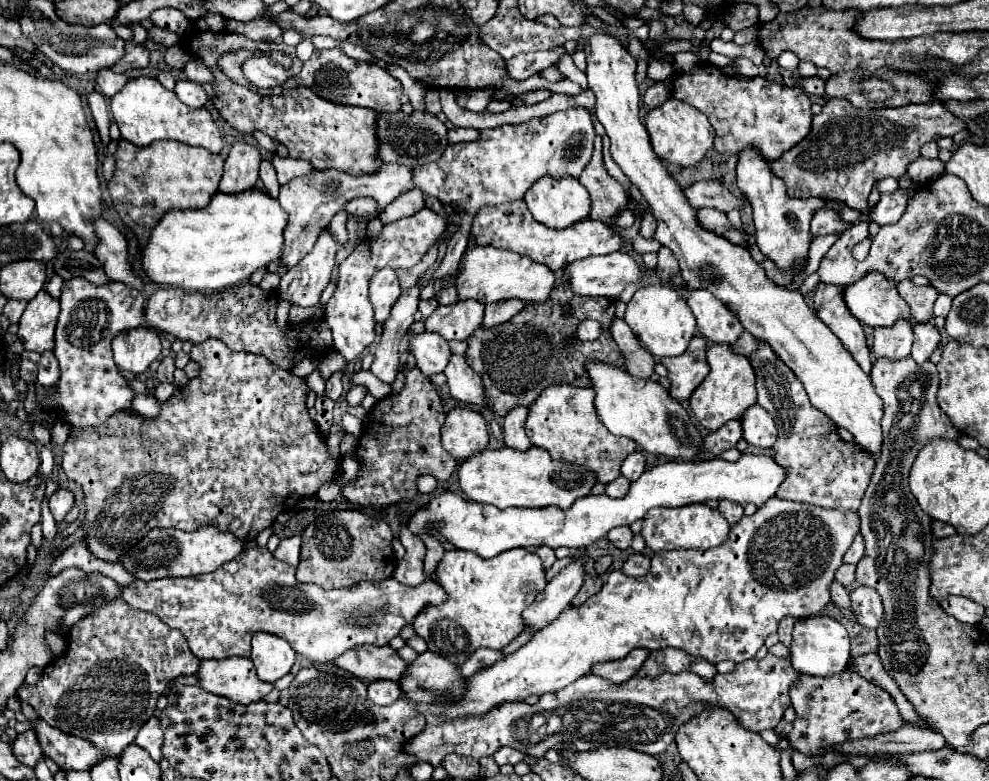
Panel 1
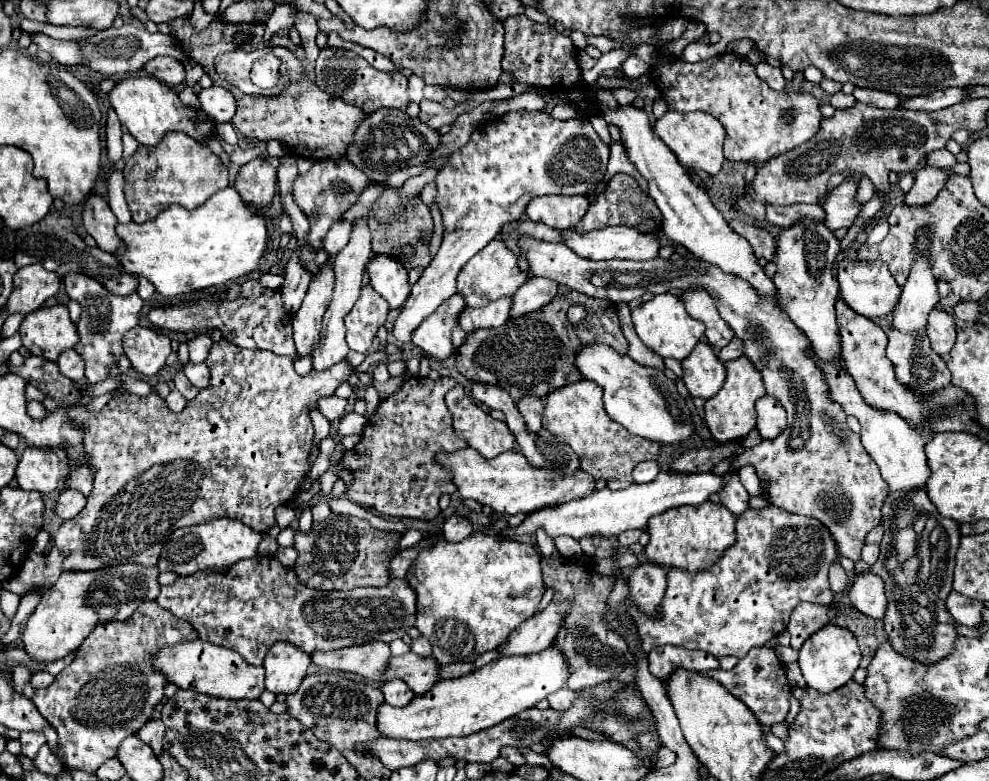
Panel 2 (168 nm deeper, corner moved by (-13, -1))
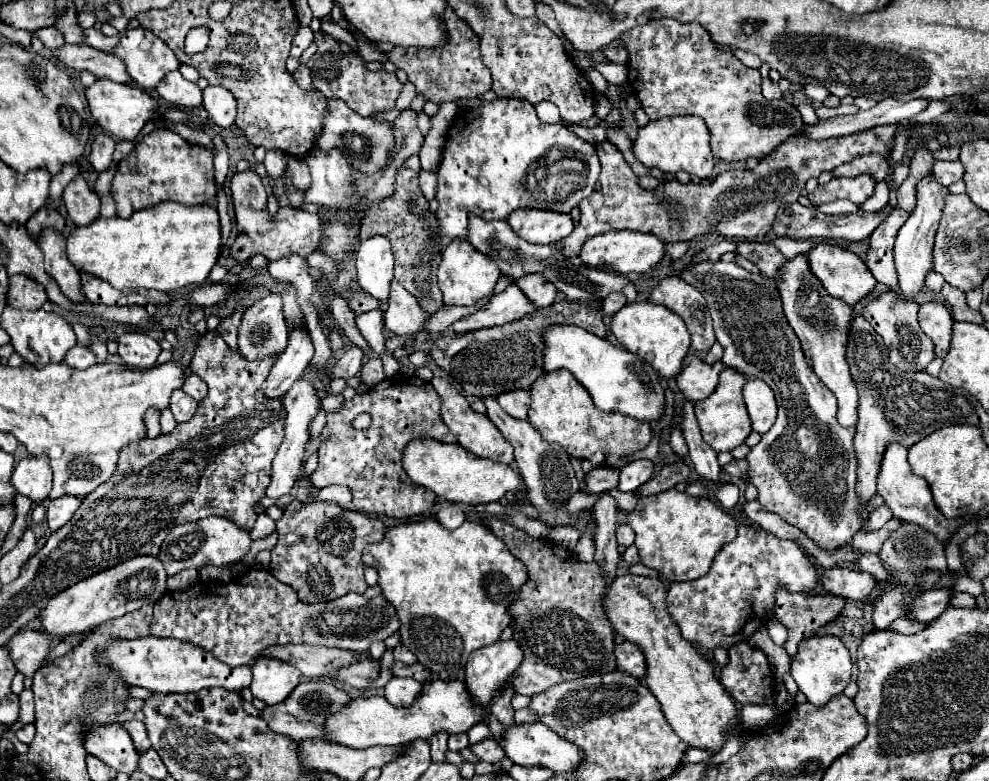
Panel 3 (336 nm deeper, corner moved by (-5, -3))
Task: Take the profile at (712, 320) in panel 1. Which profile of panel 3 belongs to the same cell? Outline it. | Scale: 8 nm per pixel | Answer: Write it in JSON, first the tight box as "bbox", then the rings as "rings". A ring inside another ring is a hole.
{"bbox":[651,277,717,351],"rings":[[[667,277],[663,279],[651,293],[653,303],[663,303],[669,307],[673,313],[677,313],[689,333],[691,333],[691,345],[697,351],[709,351],[711,345],[717,341],[711,315],[707,311],[707,303],[703,295],[685,283],[679,277]]]}

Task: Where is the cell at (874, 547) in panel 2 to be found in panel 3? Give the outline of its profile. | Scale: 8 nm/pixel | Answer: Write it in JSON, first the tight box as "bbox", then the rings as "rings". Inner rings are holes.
{"bbox":[851,519,897,553],"rings":[[[891,519],[891,521],[885,523],[885,527],[881,527],[881,531],[873,531],[873,533],[859,531],[859,535],[855,535],[855,539],[851,541],[851,545],[853,545],[855,549],[865,551],[865,553],[879,553],[883,541],[889,537],[889,533],[891,533],[895,527],[897,527],[897,521]]]}

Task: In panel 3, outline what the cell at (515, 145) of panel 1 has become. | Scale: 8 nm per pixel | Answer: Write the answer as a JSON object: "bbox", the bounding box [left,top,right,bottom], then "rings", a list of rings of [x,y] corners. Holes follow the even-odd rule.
{"bbox":[437,99,601,251],"rings":[[[495,99],[479,109],[465,109],[453,121],[443,149],[445,159],[437,171],[437,221],[441,235],[441,251],[455,239],[467,239],[467,219],[477,215],[483,221],[507,219],[515,209],[549,209],[569,213],[581,199],[589,197],[599,179],[601,163],[595,145],[583,141],[563,125],[551,125],[537,119],[535,109],[525,99]]]}

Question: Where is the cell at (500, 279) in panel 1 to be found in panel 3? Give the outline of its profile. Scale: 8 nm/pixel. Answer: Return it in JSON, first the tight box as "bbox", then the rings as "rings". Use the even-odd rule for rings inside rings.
{"bbox":[439,241,501,305],"rings":[[[455,241],[449,243],[447,249],[441,253],[439,263],[439,289],[443,293],[445,305],[475,305],[485,297],[493,295],[497,279],[501,277],[499,267],[487,255],[481,255],[469,241]]]}

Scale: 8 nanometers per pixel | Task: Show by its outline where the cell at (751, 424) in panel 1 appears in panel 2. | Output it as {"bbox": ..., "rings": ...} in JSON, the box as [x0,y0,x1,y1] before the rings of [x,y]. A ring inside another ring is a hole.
{"bbox":[755,395,785,439],"rings":[[[763,395],[755,403],[757,409],[757,429],[763,439],[777,437],[785,429],[785,409],[771,395]]]}

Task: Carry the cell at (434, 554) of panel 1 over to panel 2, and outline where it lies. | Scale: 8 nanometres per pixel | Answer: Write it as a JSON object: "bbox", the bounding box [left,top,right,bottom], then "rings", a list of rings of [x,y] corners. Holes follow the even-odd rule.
{"bbox":[443,515,473,541],"rings":[[[451,515],[445,525],[443,525],[443,533],[445,533],[445,539],[447,541],[463,541],[465,537],[469,537],[473,531],[473,523],[471,519],[467,517],[459,517],[459,515]]]}

